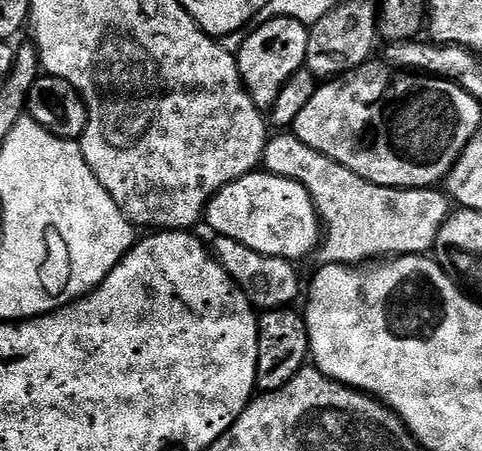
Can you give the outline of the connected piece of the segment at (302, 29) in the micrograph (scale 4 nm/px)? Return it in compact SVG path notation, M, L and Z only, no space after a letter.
M289 18L270 20L259 24L256 29L256 32L240 46L237 59L239 73L248 94L260 110L267 110L274 104L284 82L304 67L310 34L308 25Z

